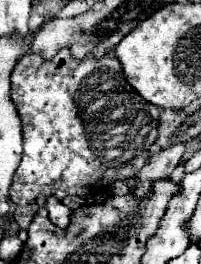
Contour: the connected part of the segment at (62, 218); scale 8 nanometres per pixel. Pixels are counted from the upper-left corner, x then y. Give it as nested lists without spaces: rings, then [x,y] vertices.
[[[48,197],[46,199],[46,209],[50,213],[50,221],[58,227],[66,227],[68,225],[68,219],[70,219],[70,209],[60,203],[56,197]]]

